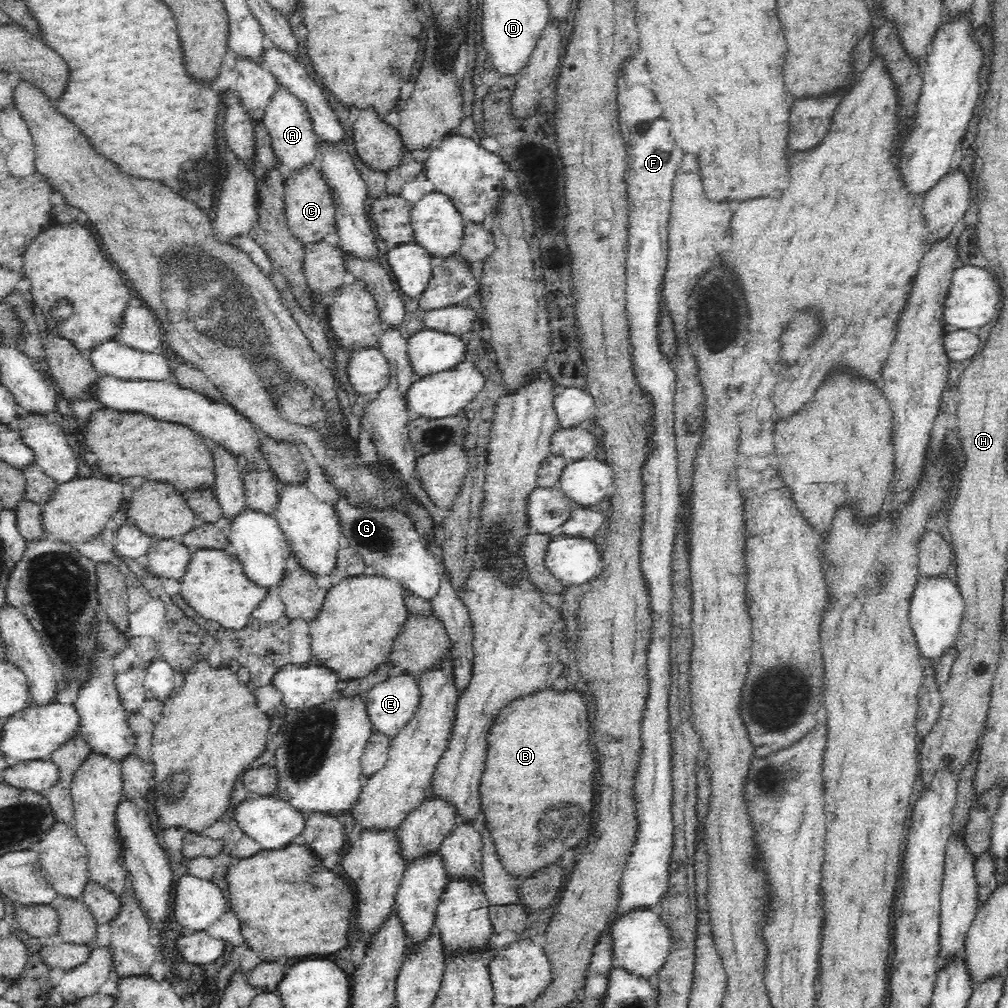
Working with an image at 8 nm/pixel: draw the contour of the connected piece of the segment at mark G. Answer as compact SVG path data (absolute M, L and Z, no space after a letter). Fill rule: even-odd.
M338 490L336 512L339 516L340 547L352 547L367 564L374 567L376 576L398 581L403 586L409 615L428 615L433 612L431 598L440 588L440 576L444 572L442 562L428 550L426 541L416 530L408 511L395 508L395 500L379 504L377 500L353 502L347 490Z

